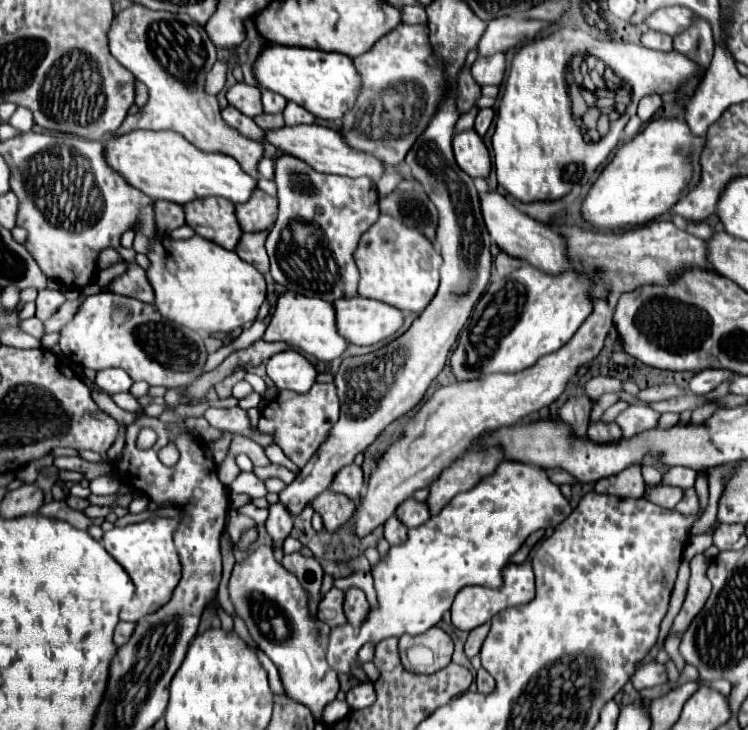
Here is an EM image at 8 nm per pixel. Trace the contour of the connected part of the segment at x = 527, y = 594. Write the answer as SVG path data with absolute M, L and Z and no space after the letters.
M530 562L506 564L506 568L502 570L502 578L504 578L504 584L498 590L484 588L484 586L466 586L456 594L456 600L452 604L452 624L458 630L470 632L472 628L488 622L500 610L508 606L522 606L524 602L530 602L534 598L534 574L532 574Z

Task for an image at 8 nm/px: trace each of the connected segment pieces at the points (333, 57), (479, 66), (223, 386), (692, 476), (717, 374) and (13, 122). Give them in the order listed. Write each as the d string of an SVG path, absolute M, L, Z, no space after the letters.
M270 44L256 60L254 74L260 86L282 94L286 100L292 100L312 112L322 120L342 120L342 116L354 108L358 94L362 92L362 78L350 56L344 54L326 54L322 50L290 48Z
M494 54L490 58L478 58L472 66L472 78L480 86L500 86L506 70L506 60L504 54Z
M236 370L234 374L230 374L230 376L226 376L222 382L218 382L218 384L214 386L216 392L218 392L218 398L228 398L230 392L232 392L232 386L234 386L236 382L244 380L244 374L246 374L246 370Z
M676 466L676 468L670 468L670 470L664 474L662 484L680 486L680 488L692 488L692 486L694 486L694 480L696 480L696 472L694 472L692 468Z
M702 370L694 374L686 386L686 392L692 394L710 394L718 384L732 376L730 370Z
M18 108L18 110L12 114L12 118L10 118L10 126L16 128L16 130L20 130L20 132L30 132L32 124L34 124L32 112L26 110L26 108Z

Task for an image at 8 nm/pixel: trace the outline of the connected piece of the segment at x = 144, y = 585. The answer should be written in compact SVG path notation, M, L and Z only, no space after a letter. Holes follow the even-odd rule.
M152 516L144 522L130 524L130 526L124 526L124 528L114 526L112 530L104 532L102 546L128 572L128 576L132 578L132 582L136 586L136 592L134 592L132 600L120 612L120 620L138 622L142 616L158 610L160 606L164 606L164 602L170 598L176 584L180 582L180 560L178 560L176 546L172 542L174 528L176 528L174 518ZM134 564L138 564L138 566L134 566Z

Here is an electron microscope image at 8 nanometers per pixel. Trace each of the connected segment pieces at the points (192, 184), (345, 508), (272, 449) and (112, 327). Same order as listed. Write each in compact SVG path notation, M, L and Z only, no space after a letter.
M134 130L126 136L112 138L106 142L106 162L110 162L128 184L136 186L152 200L168 200L182 206L208 196L220 196L232 204L244 204L258 186L258 180L246 174L234 158L220 152L204 152L174 132Z
M330 488L318 494L310 506L322 516L326 530L336 530L340 524L348 522L356 510L350 498L344 498L344 494L334 494Z
M270 444L270 446L266 446L264 448L264 452L266 452L266 456L268 456L268 460L270 462L276 462L276 464L282 464L282 466L286 466L286 468L290 468L290 470L294 470L294 472L298 472L298 468L284 456L284 452L282 452L282 448L278 446L278 444Z
M112 292L84 298L76 316L60 330L58 346L66 358L84 368L102 370L118 366L126 370L134 382L146 380L150 386L166 388L194 382L206 362L204 338L198 332L186 330L184 326L180 330L174 322L162 318L154 304Z

